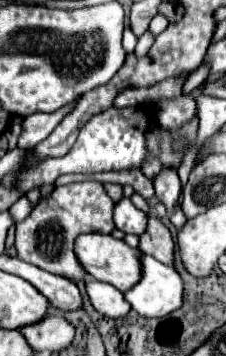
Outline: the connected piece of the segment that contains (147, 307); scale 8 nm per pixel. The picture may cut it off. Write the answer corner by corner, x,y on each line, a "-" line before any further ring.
142,256
142,272
142,280
124,294
134,312
146,318
162,318
182,308
184,282
174,268
152,256

